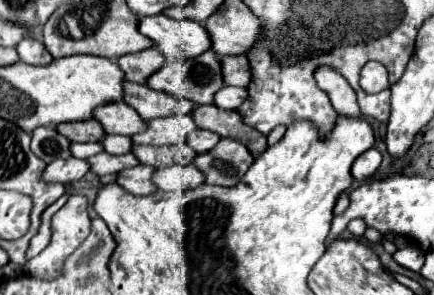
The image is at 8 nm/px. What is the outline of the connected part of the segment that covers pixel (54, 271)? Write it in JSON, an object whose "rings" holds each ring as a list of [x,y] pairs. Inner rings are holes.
{"rings":[[[70,196],[68,202],[52,218],[52,242],[36,258],[28,260],[24,270],[38,278],[54,278],[60,274],[62,262],[72,254],[90,232],[88,198]]]}

